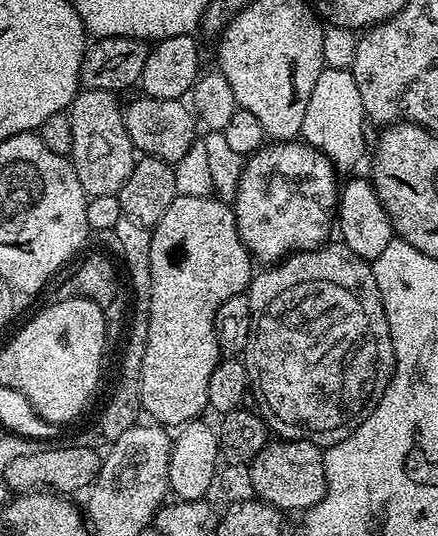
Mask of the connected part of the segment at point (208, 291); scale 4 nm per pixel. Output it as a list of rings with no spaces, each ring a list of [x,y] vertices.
[[[213,195],[204,197],[177,196],[172,202],[172,206],[168,206],[168,210],[164,210],[164,218],[160,218],[160,222],[154,225],[150,237],[152,238],[152,254],[150,255],[152,262],[152,302],[150,303],[150,321],[148,322],[148,342],[144,350],[144,366],[140,378],[140,398],[142,399],[143,413],[153,423],[159,426],[171,426],[170,424],[181,426],[188,423],[189,420],[199,419],[203,415],[202,411],[204,413],[207,411],[208,378],[212,378],[212,370],[216,370],[220,359],[218,341],[214,339],[214,319],[220,306],[224,306],[224,302],[228,302],[228,298],[241,296],[249,289],[252,279],[252,271],[250,272],[252,257],[238,233],[233,207],[225,199],[215,198]]]

